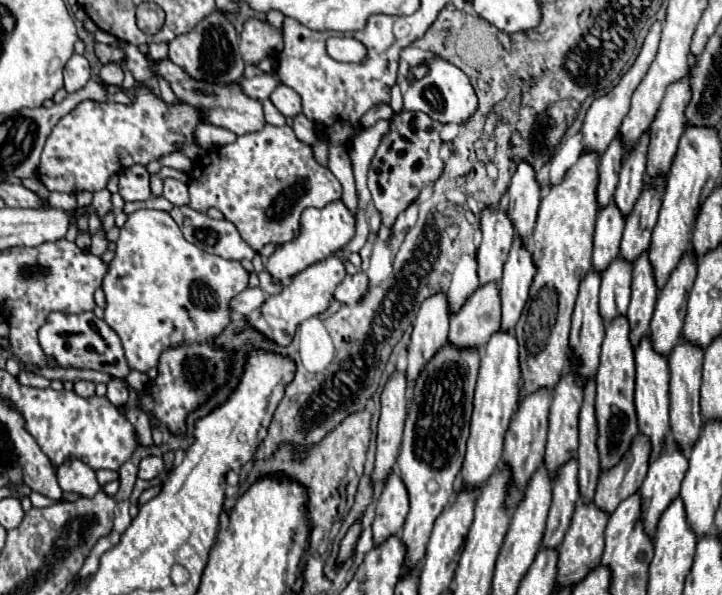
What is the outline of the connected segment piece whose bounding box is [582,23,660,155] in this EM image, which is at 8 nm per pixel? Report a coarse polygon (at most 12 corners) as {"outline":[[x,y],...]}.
{"outline":[[654,23],[632,69],[596,97],[582,125],[582,155],[604,153],[660,45]]}

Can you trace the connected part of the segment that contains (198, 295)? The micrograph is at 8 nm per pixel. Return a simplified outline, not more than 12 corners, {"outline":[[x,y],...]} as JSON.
{"outline":[[134,211],[102,281],[130,369],[204,343],[248,287],[238,261]]}

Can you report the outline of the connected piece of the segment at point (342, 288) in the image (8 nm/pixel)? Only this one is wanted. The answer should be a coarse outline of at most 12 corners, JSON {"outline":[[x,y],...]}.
{"outline":[[366,273],[346,275],[334,299],[344,305],[360,301],[368,287]]}

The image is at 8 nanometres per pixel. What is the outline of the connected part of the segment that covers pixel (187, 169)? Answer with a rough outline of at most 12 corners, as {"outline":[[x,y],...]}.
{"outline":[[172,153],[147,165],[148,172],[165,166],[185,173],[193,162],[183,153]]}

